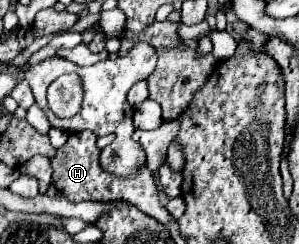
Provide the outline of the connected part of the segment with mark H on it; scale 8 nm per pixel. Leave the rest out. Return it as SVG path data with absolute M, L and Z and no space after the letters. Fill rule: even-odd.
M79 131L79 133L69 135L67 143L63 147L59 147L57 155L51 159L51 165L53 165L53 185L57 187L57 191L61 195L65 195L69 201L129 201L137 209L141 209L143 213L147 213L153 219L157 219L159 223L167 225L169 219L171 219L171 215L161 205L161 201L157 197L155 177L147 169L147 165L143 165L135 175L117 177L117 175L107 173L99 165L99 153L101 151L97 147L97 135L93 135L91 131Z

